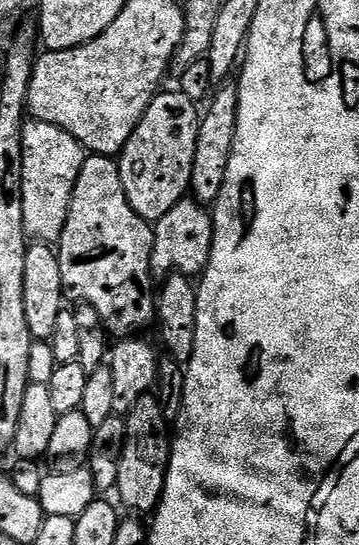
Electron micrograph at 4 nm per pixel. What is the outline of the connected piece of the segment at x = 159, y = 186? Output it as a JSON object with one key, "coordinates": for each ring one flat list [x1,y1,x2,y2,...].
{"coordinates":[[178,89,166,91,164,90,156,95,155,100,149,105,149,109,145,109,137,129,133,129,133,137,129,137,129,141,123,146,123,150,117,156,119,172,121,173,121,185,125,185,125,197,129,197,129,205,133,205,135,212,152,225,161,217,165,217,165,213,169,213,169,209,173,209,173,205,177,205,177,201,181,201,190,192,191,174,193,173,193,153,197,153,197,133,199,132,199,120,201,118,200,108,189,97,185,97,182,91]]}

